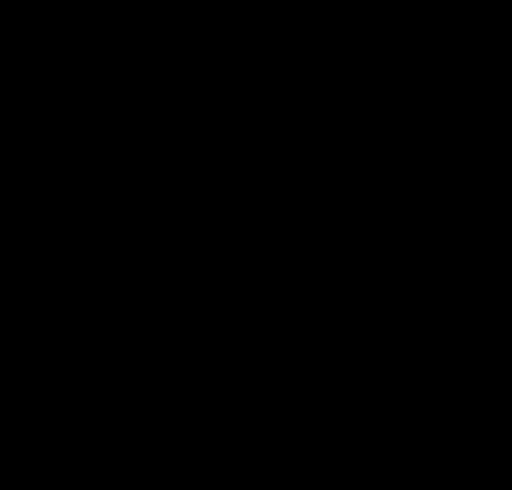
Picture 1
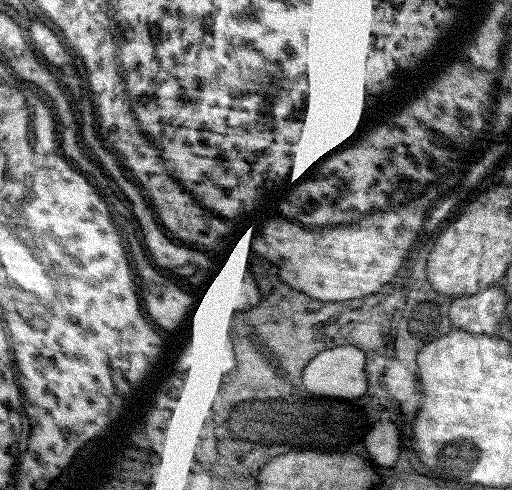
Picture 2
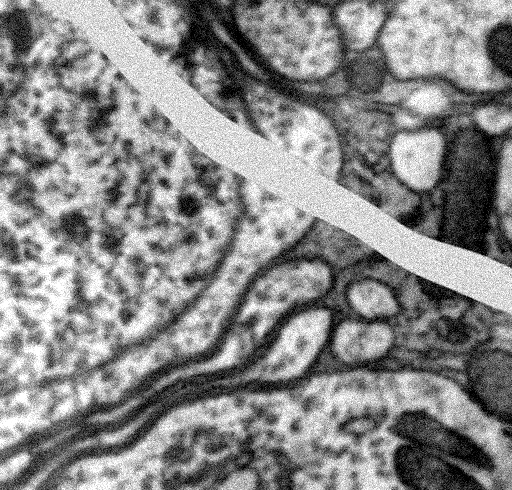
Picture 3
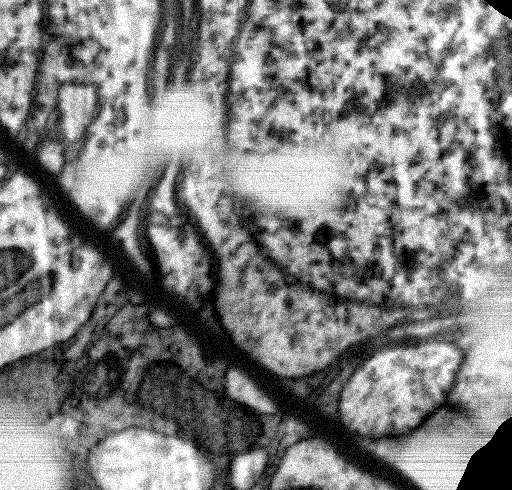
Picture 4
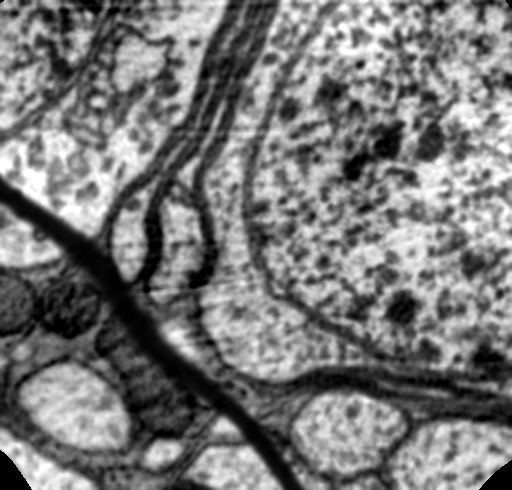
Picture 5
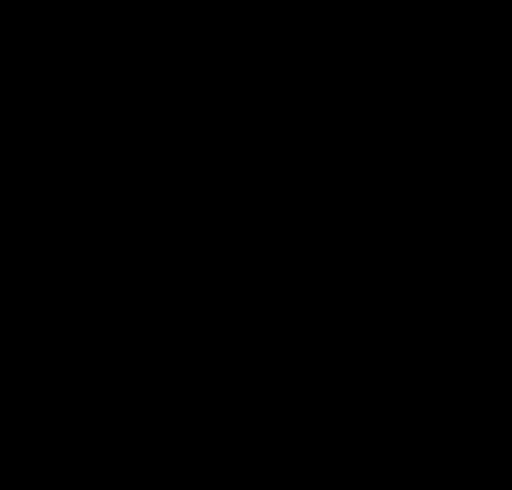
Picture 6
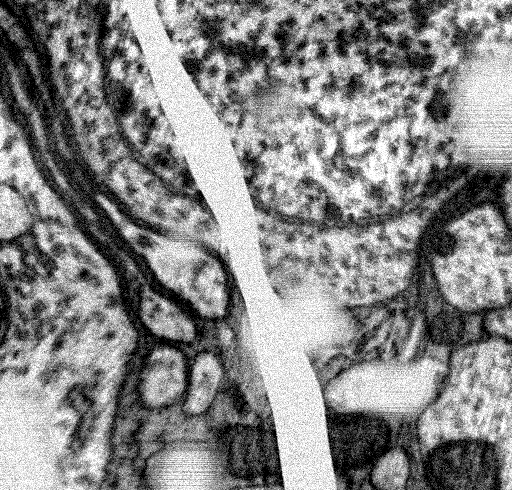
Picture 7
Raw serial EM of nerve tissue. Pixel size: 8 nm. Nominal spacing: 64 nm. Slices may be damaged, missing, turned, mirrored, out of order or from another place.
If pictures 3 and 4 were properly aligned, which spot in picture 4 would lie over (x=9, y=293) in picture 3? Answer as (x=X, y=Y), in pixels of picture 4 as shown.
(x=338, y=19)

